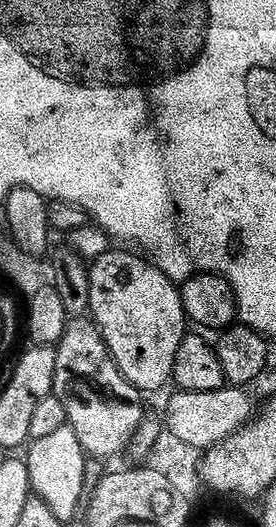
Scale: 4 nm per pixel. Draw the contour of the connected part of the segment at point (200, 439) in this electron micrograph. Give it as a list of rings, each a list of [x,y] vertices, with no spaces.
[[[226,386],[210,392],[174,391],[169,400],[168,432],[179,441],[200,450],[222,444],[228,436],[234,436],[254,419],[253,400],[245,392],[248,391],[241,386]]]

